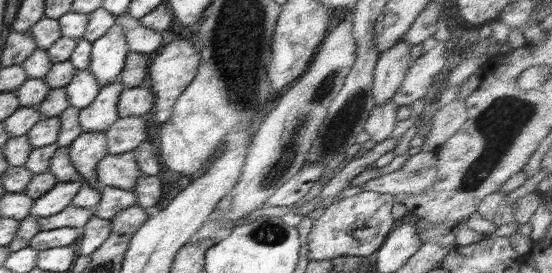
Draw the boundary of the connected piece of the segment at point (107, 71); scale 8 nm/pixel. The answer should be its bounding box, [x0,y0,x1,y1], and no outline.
[88,24,129,86]

